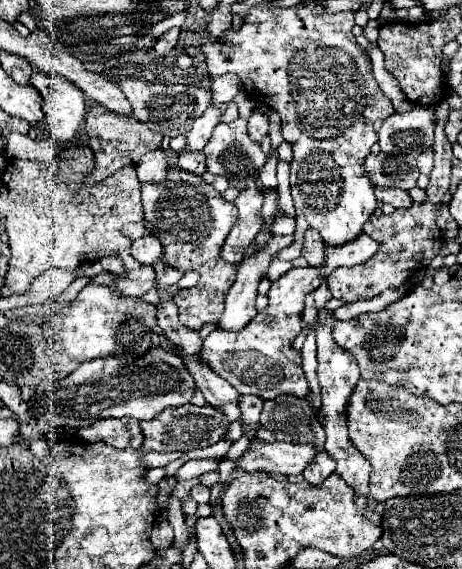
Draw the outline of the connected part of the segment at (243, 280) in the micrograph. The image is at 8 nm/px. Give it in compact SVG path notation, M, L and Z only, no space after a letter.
M271 234L269 240L267 240L257 252L253 252L251 256L245 256L245 258L237 264L237 280L235 280L235 284L231 286L229 294L227 294L225 314L223 314L221 320L219 320L219 326L221 326L221 328L225 328L225 330L239 330L239 328L243 328L251 318L255 318L255 314L257 314L255 298L257 298L257 286L259 286L259 282L261 282L261 278L265 278L265 274L267 274L267 270L269 270L269 264L273 262L273 258L275 258L283 248L292 244L294 240L294 235L275 236L275 234Z

